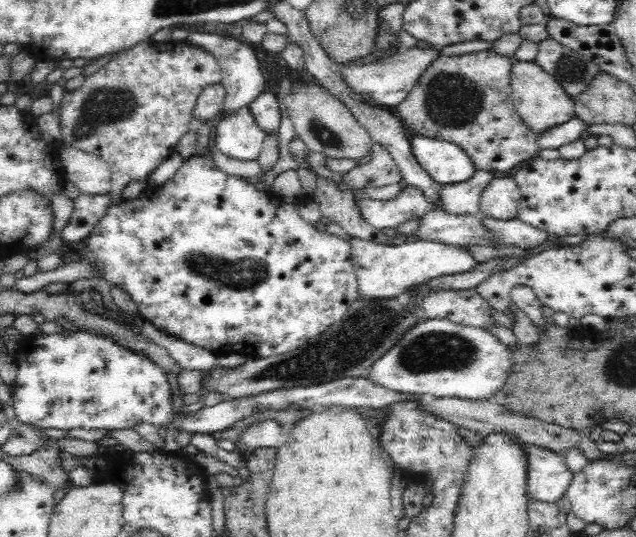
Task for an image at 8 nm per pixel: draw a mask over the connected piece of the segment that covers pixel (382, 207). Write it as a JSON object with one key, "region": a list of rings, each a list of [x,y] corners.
{"region":[[[407,186],[391,200],[365,199],[358,203],[365,222],[375,229],[393,228],[409,220],[421,219],[435,208],[423,191]]]}

